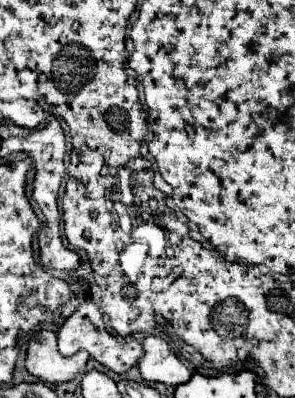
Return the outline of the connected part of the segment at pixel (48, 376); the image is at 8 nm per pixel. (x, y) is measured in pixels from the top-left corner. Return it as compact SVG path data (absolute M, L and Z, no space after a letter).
M40 330L28 344L26 368L42 382L68 382L74 380L90 360L86 350L76 352L74 356L62 356L56 346L56 334L50 330Z

